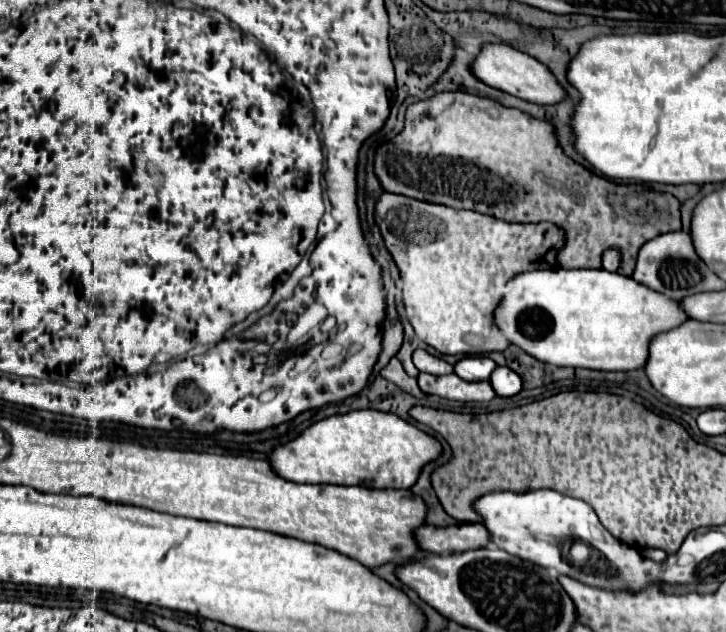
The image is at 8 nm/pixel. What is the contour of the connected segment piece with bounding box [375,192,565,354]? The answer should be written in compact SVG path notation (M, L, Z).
M385 192L377 202L375 220L405 284L405 312L417 336L441 354L487 354L509 348L511 342L493 320L493 312L503 298L501 286L507 286L507 282L511 282L513 276L521 272L559 268L557 252L565 246L565 230L549 222L509 224L479 212L455 210L449 206L419 202L415 198L389 192Z

